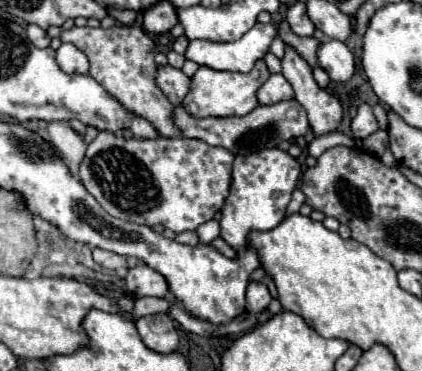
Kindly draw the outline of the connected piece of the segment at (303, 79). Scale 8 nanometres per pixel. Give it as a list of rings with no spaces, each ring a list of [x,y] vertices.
[[[285,45],[285,55],[281,59],[281,65],[283,65],[283,77],[295,89],[295,99],[305,107],[309,115],[309,125],[317,125],[313,121],[329,121],[323,125],[325,129],[329,125],[327,131],[333,131],[339,125],[335,121],[341,121],[343,117],[343,107],[339,99],[315,83],[309,63],[303,61],[303,57],[299,57],[299,53],[291,45]]]

